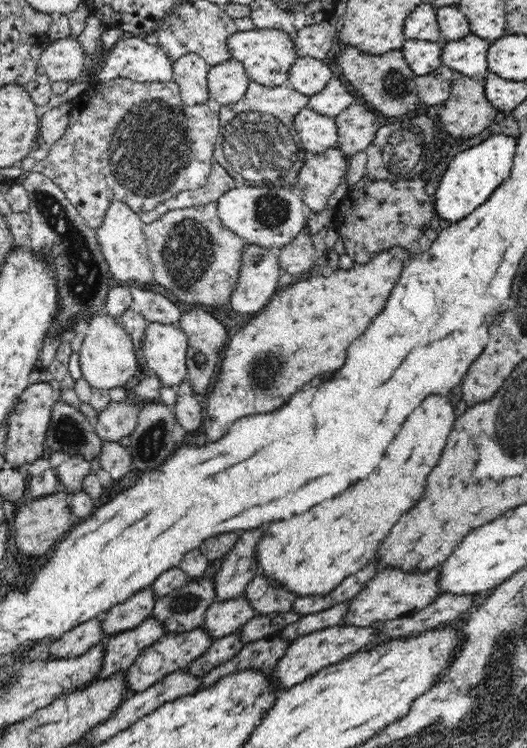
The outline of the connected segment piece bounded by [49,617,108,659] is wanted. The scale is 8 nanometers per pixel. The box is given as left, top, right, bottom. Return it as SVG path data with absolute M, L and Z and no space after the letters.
M101 617L93 618L65 632L58 640L50 643L49 647L58 658L71 659L82 656L93 646L106 642L107 637L103 631Z

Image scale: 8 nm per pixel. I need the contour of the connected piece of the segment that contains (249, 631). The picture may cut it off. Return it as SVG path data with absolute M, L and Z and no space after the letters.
M292 610L285 613L272 613L271 615L258 614L248 620L239 631L242 646L271 636L272 633L281 632L285 626L296 622L300 617L300 614Z

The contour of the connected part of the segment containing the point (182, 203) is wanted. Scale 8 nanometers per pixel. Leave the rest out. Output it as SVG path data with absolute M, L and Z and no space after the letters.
M215 162L205 186L180 192L176 196L162 201L154 210L140 213L139 217L143 223L150 224L170 210L216 203L220 197L224 196L226 192L234 190L234 188L237 188L237 185L230 173L218 162Z

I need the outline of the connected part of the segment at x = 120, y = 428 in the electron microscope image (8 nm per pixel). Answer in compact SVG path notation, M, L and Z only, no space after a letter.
M111 401L108 408L97 411L92 427L100 438L119 442L136 428L139 408L140 405Z

